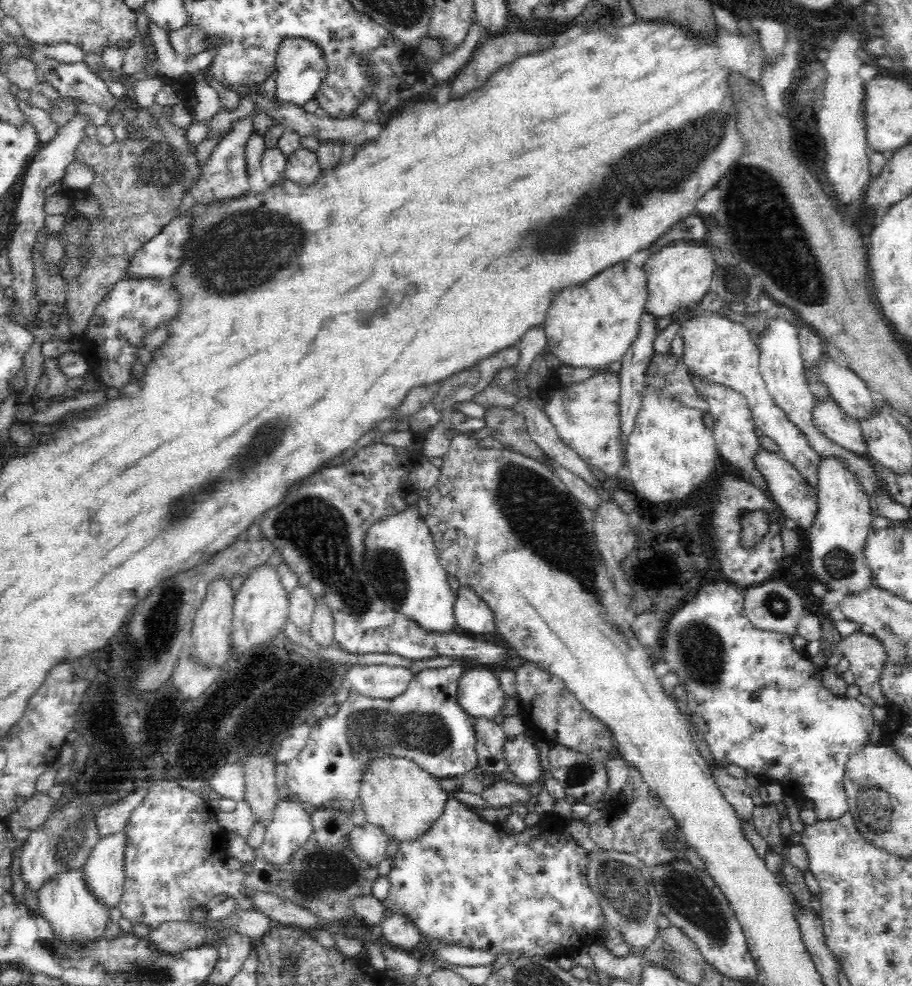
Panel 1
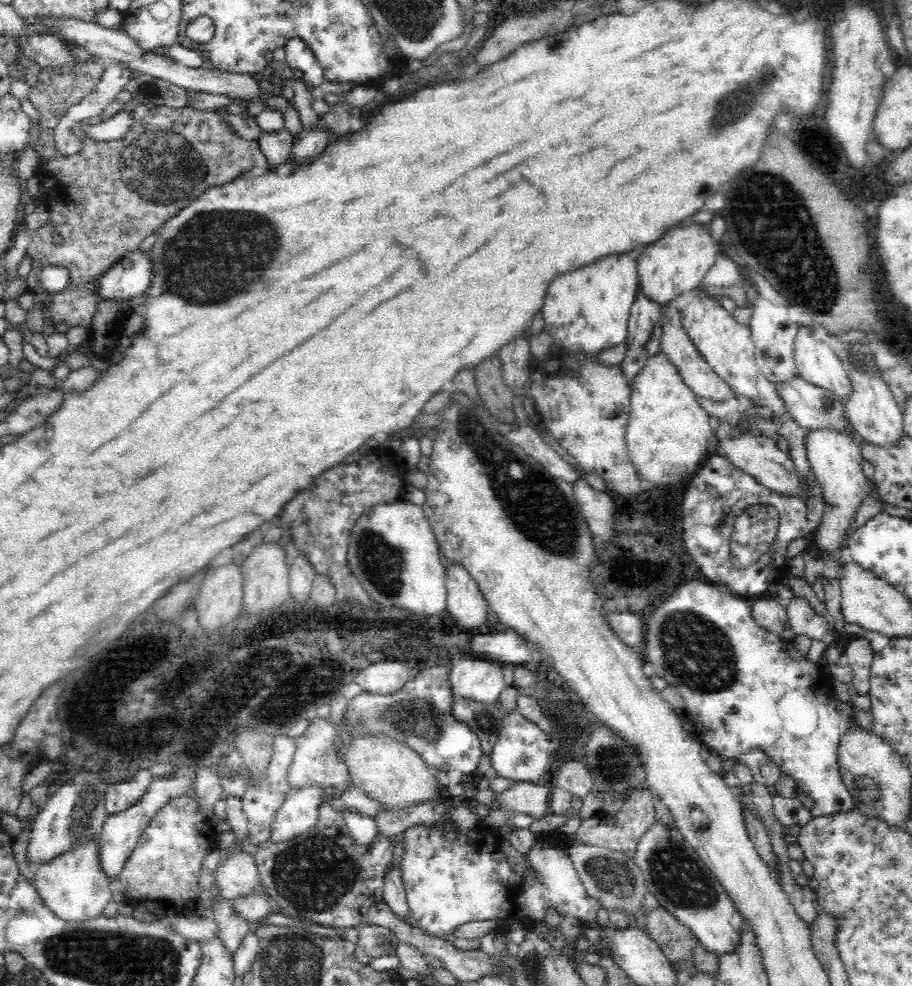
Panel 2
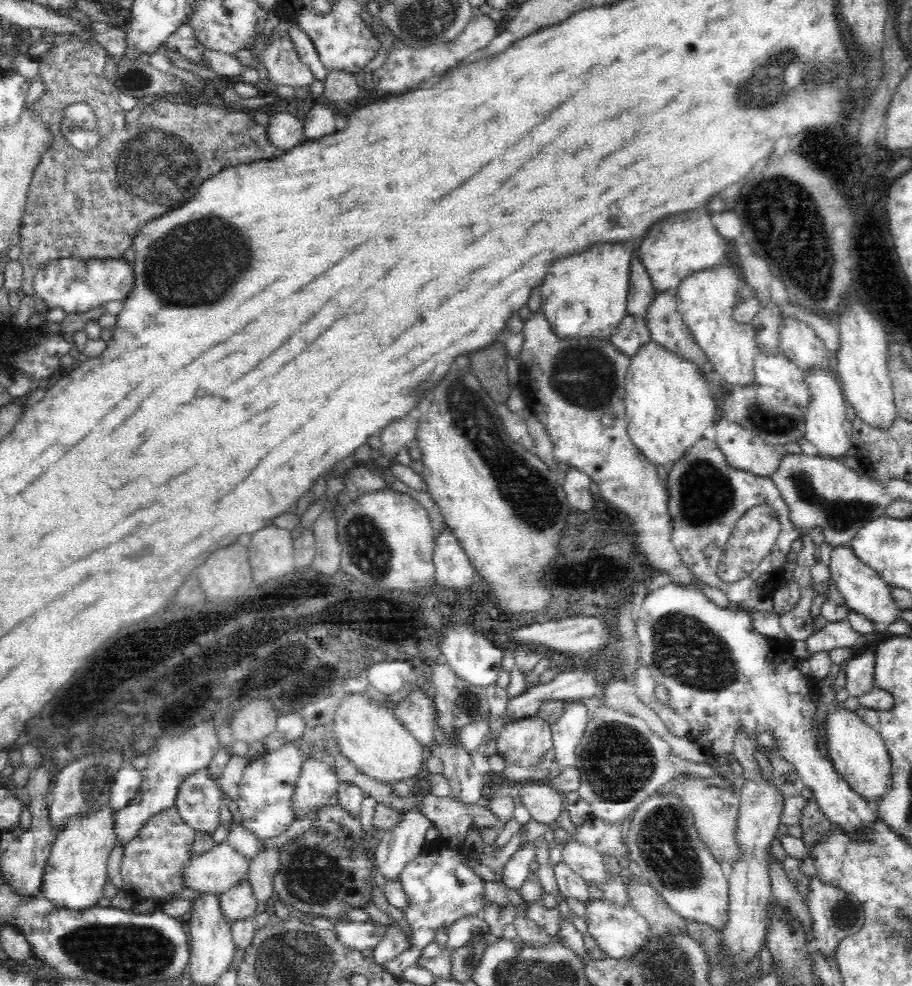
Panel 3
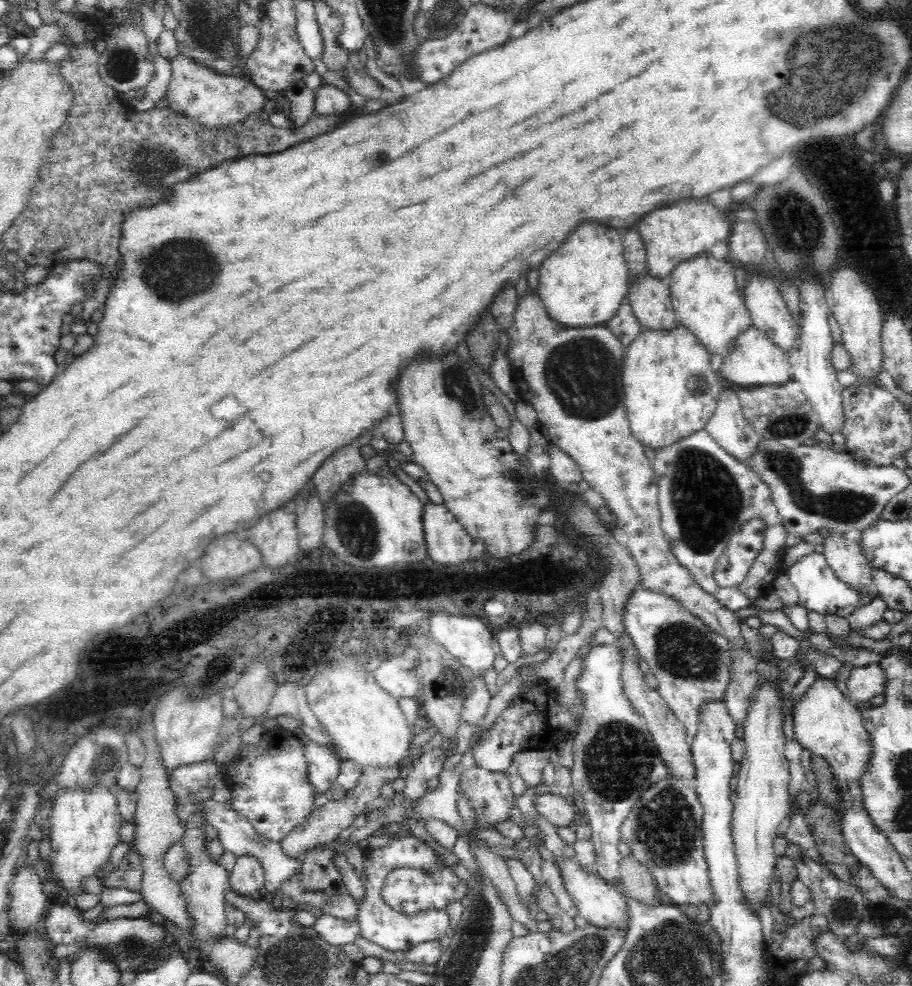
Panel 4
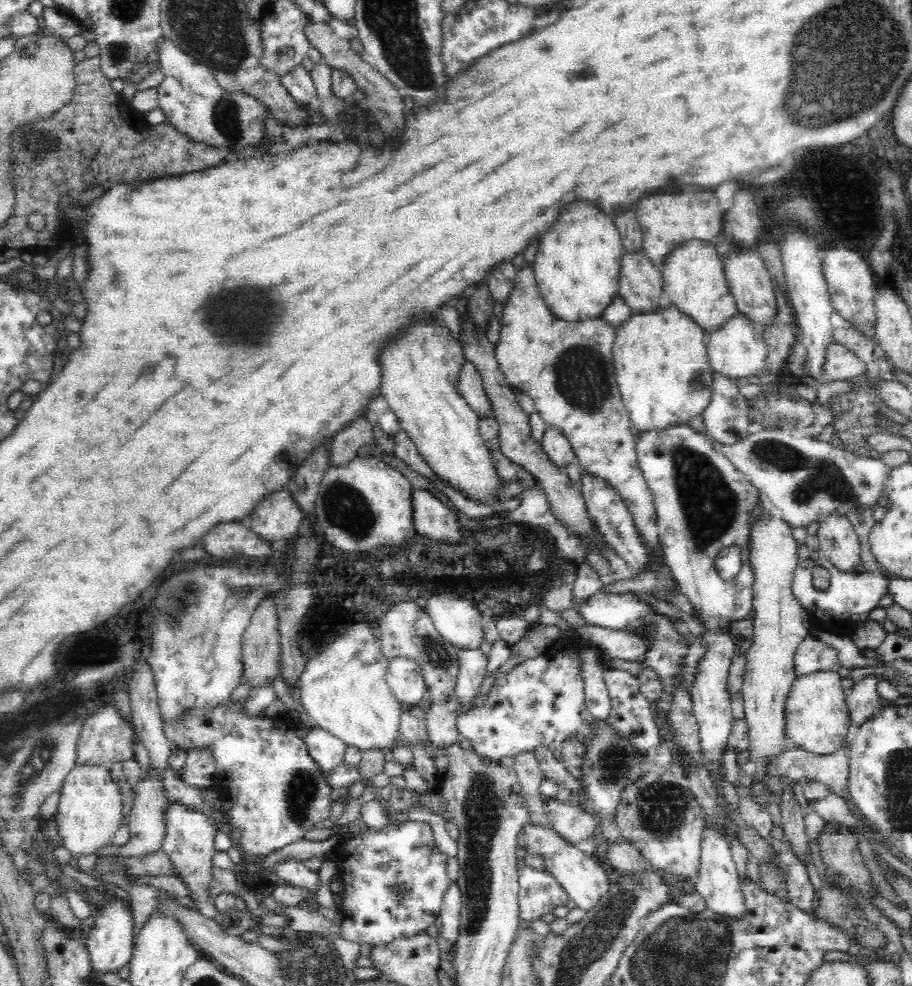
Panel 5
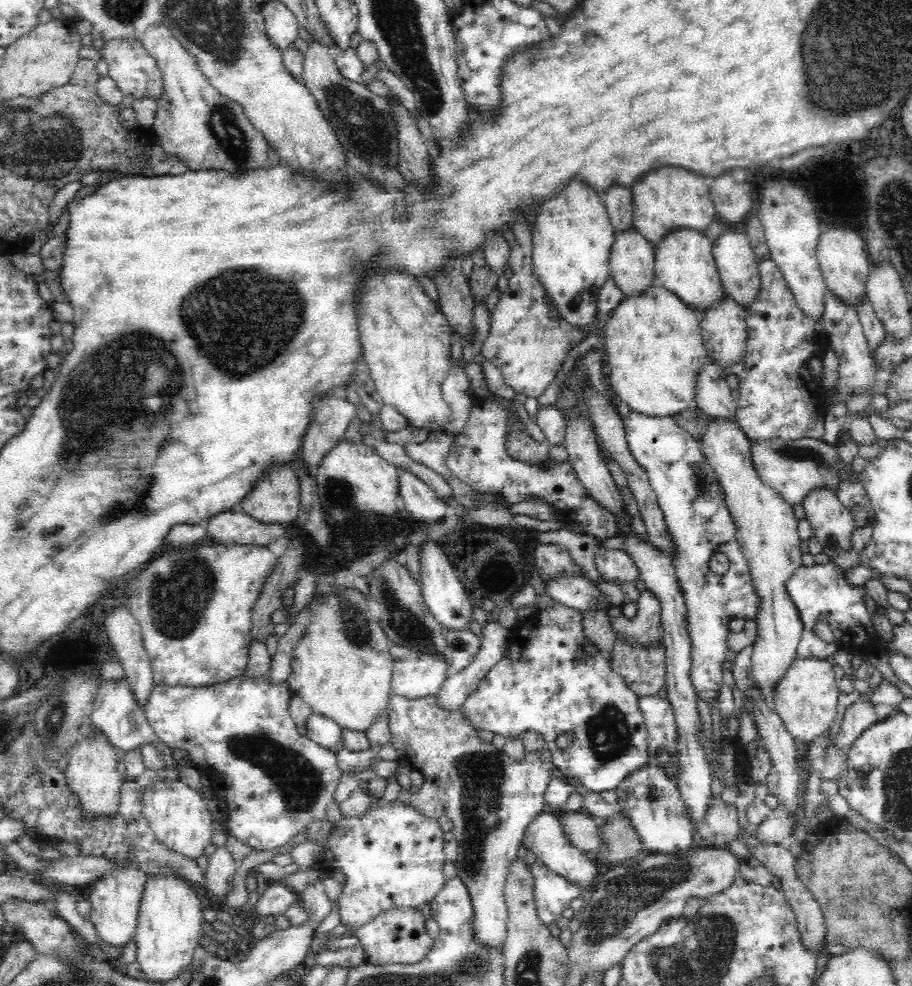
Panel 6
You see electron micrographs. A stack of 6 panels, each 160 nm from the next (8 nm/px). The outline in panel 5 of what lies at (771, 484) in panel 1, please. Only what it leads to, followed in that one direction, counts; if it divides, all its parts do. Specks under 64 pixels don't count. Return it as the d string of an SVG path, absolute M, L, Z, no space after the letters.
M713 373L711 399L702 414L703 424L713 441L724 446L740 442L752 431L748 423L747 402L738 389L738 382Z

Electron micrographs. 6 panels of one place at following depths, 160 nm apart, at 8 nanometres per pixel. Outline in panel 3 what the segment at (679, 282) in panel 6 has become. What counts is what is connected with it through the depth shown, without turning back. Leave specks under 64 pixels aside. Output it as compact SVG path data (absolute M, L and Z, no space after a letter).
M732 265L722 266L718 270L708 270L688 274L674 293L677 298L678 313L684 325L690 329L696 345L706 354L714 372L720 374L726 384L750 386L755 382L754 361L757 347L752 324L738 324L732 320L732 311L742 277Z

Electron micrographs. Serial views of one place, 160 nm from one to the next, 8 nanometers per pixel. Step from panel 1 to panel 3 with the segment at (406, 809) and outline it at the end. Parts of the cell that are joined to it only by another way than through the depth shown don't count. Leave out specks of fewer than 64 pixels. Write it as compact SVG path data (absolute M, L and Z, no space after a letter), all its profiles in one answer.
M352 694L346 702L342 702L342 706L336 710L331 736L338 736L336 741L341 755L352 762L361 774L379 784L393 786L414 779L419 781L429 772L430 766L426 761L428 754L412 733L404 729L395 714L386 706L376 706L364 696Z

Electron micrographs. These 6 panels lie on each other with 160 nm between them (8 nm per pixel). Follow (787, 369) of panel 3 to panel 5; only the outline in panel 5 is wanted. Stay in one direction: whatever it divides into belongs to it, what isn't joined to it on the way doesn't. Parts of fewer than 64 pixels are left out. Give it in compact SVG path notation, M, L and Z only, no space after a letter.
M741 313L716 329L714 334L709 334L706 347L713 372L726 375L738 383L746 382L747 378L766 372L768 368L768 345L764 339L764 332Z

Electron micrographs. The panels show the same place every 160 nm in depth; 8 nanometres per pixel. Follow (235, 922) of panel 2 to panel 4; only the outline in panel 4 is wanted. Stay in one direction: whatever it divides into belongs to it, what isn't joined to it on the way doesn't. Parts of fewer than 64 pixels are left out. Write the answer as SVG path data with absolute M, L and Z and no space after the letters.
M250 855L237 858L228 876L230 891L243 898L257 898L264 892L264 870L260 861Z

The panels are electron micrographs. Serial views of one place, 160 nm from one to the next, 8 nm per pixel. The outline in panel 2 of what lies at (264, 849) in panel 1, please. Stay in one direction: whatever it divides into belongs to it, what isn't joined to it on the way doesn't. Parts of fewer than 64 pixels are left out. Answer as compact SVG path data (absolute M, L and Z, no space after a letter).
M318 786L308 790L290 790L276 810L269 843L286 842L316 826L318 808L324 802L322 792Z

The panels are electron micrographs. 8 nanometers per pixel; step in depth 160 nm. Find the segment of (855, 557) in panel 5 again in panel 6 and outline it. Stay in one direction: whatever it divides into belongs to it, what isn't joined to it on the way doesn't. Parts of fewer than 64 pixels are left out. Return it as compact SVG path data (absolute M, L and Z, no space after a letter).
M824 483L812 487L801 502L806 519L830 561L852 549L852 534L856 529L850 510L838 500L836 493L836 489Z

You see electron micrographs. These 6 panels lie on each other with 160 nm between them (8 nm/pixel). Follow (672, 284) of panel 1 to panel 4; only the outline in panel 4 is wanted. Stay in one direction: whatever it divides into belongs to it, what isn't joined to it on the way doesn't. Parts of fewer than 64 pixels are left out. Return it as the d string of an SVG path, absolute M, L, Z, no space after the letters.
M707 197L699 199L686 199L675 202L670 208L664 208L664 210L654 210L650 212L646 218L642 218L638 222L638 233L642 237L644 248L647 256L647 268L648 274L652 275L653 278L668 281L676 265L679 265L682 261L687 261L688 258L695 257L700 253L710 253L712 246L716 242L725 241L728 242L729 236L731 235L730 225L728 221L724 219L719 208L712 201L708 200Z

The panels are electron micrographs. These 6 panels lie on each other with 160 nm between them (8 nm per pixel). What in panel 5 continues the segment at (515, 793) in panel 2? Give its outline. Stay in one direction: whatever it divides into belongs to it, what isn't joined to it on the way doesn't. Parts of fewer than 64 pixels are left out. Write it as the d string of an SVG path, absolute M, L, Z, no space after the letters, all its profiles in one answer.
M546 800L544 806L553 830L564 841L585 847L594 832L598 820L576 802L568 804L560 800Z

